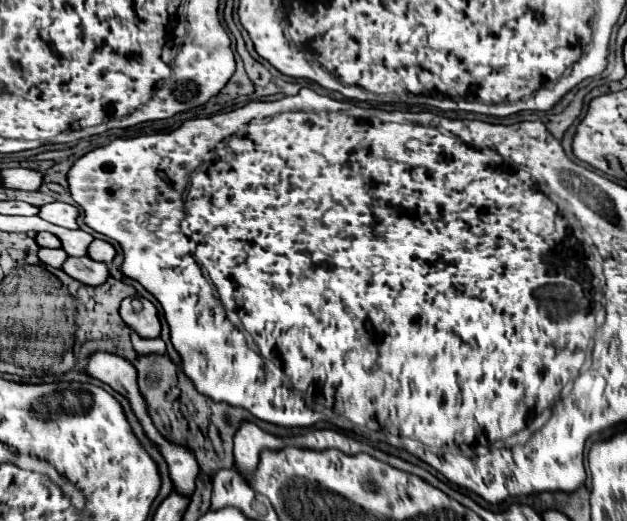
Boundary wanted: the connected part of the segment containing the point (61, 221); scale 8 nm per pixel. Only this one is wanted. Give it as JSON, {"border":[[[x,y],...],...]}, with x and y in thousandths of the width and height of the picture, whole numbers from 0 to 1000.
{"border":[[[97,386],[65,393],[62,417],[104,440],[123,440],[123,397],[97,390]]]}

